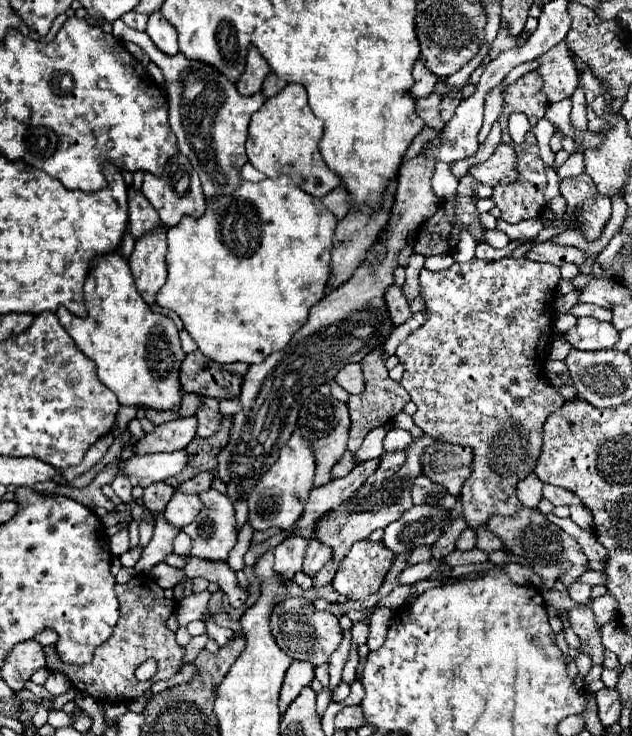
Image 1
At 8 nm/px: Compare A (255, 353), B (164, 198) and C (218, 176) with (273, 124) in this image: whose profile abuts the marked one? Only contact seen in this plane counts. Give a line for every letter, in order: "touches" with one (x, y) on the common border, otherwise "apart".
A: touches (295, 184)
B: apart
C: touches (248, 128)

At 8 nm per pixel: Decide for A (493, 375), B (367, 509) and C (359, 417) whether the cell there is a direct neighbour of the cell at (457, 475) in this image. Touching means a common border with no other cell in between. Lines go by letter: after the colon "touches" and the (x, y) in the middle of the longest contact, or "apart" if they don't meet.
A: touches (472, 460)
B: touches (427, 452)
C: apart

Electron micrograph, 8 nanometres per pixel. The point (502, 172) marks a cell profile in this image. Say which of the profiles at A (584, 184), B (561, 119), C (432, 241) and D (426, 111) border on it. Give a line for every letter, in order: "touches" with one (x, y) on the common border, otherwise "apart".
A: apart
B: apart
C: touches (473, 177)
D: apart

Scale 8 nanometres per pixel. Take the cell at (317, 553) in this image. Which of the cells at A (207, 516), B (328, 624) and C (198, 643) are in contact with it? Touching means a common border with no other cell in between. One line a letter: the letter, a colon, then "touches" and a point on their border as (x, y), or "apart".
A: apart
B: apart
C: apart

